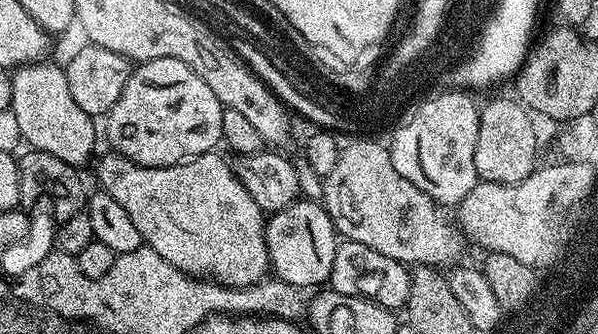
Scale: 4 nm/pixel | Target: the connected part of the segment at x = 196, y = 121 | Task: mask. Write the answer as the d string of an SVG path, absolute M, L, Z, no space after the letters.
M161 57L153 61L145 61L134 68L131 80L121 89L117 101L105 116L107 122L107 139L111 142L112 152L129 157L142 167L171 167L194 159L196 155L206 155L220 146L221 117L223 106L217 97L213 97L213 89L185 65L185 61L177 61L173 57Z

